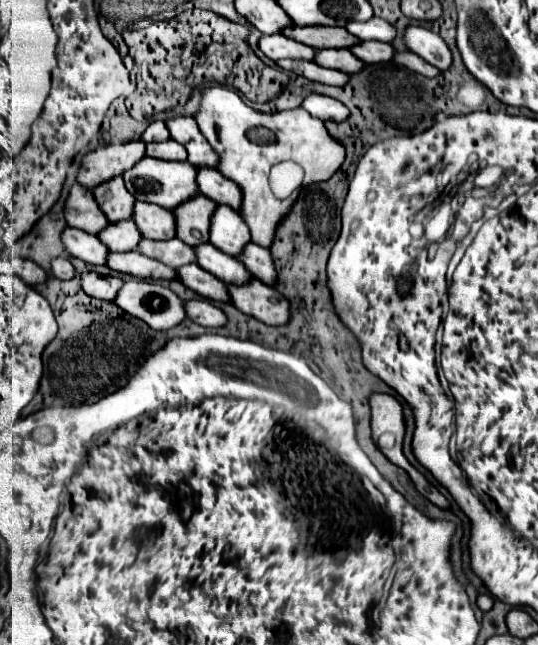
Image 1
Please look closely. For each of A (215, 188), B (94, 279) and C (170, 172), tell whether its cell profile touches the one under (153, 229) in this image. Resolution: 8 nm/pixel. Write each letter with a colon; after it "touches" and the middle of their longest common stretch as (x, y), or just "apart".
A: apart
B: apart
C: touches (155, 204)

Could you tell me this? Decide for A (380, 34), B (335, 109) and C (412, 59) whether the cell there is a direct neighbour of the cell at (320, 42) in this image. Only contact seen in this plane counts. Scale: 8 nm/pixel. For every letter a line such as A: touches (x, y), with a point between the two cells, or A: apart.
A: touches (352, 34)
B: apart
C: apart

